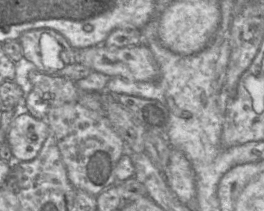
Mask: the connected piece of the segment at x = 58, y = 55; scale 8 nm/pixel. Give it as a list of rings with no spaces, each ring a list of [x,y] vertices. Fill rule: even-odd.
[[[28,30],[20,35],[18,42],[23,58],[45,74],[55,75],[66,66],[76,63],[76,50],[54,30]]]

